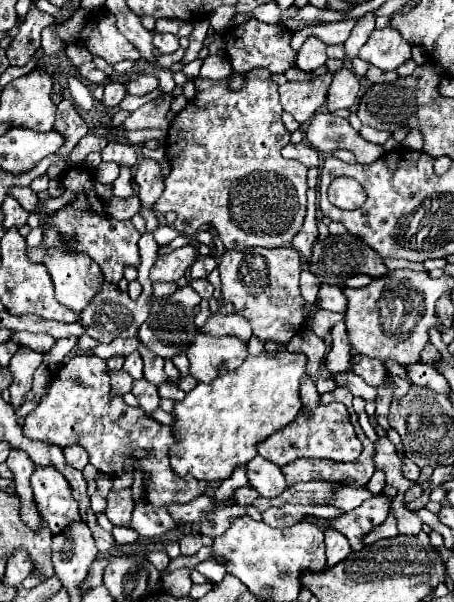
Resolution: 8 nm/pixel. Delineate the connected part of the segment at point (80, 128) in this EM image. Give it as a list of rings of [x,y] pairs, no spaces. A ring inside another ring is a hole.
[[[63,99],[57,105],[57,115],[55,115],[55,129],[59,129],[59,133],[63,133],[67,137],[67,145],[65,149],[59,149],[59,155],[67,155],[75,143],[89,133],[89,127],[85,123],[85,119],[77,113],[75,105],[71,99]]]

